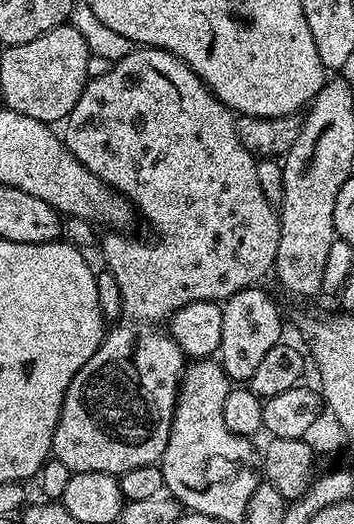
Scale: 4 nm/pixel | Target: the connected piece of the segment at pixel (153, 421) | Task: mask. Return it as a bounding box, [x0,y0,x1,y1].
[52,48,280,476]

